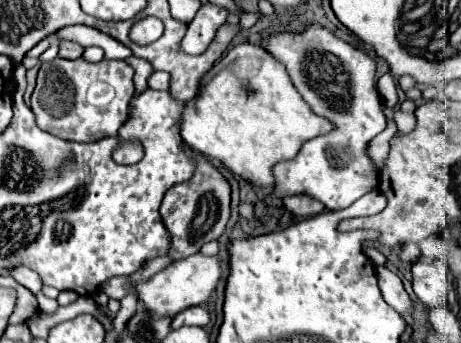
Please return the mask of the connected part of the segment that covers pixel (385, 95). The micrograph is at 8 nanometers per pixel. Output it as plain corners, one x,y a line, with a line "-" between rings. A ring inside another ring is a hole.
386,73
378,79
378,91
380,91
380,95
384,99
384,105
388,109
398,101
398,85
396,85
396,81
390,73

